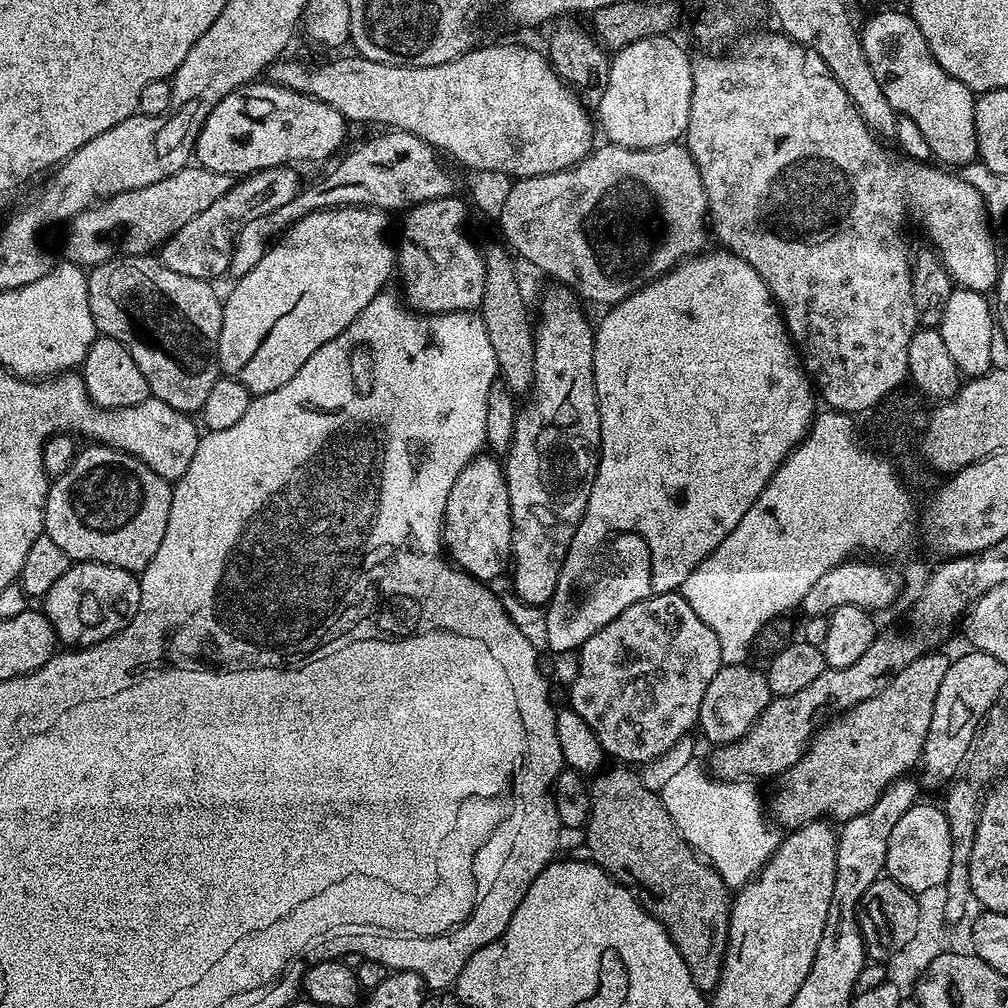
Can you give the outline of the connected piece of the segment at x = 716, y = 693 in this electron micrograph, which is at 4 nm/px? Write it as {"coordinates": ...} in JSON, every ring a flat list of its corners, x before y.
{"coordinates":[[747,663,725,664,720,667,718,674,714,674,710,686,706,686,706,695,702,697,702,710,700,711,698,728,699,731,704,731,705,738,710,742,709,745,729,744,738,738,742,738,752,729,753,722,762,714,762,710,766,710,766,706,774,698,768,685,767,675,761,669,759,672,756,668,748,667]]}

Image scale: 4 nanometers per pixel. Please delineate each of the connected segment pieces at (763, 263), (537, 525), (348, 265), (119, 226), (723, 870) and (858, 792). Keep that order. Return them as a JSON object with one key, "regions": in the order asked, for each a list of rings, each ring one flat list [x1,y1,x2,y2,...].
{"regions":[[[761,30,753,31,751,34,745,35,739,41,740,49,737,50,733,56,704,56,693,59,692,61,692,97,690,98,690,122,688,123,688,130,686,133,686,147,692,160,698,166,698,174,702,178,702,186,704,193,708,199,708,215,710,217,710,228,716,236,721,240,721,245,726,246,727,251,734,253,736,256,742,257,746,262,750,262,750,266,754,266,754,270,758,272,762,278,762,282,766,282,766,286,770,290,773,300,776,301,780,307,780,315,784,317,784,325,788,328,788,335,791,336,793,344,796,345,796,351,803,363,805,372,808,373,815,391,822,397,829,409,843,412,845,414,853,414,852,412,864,412,875,409,876,405,880,403,882,398,886,398,895,388,901,387,908,380,908,351,910,350,910,338,913,332,918,328,918,317,916,314,916,307,914,306,914,298,912,297,912,262,910,259,910,251,908,252,908,240,904,237,904,227,908,224,908,216,914,223,920,224,920,228,929,236,931,247,940,254,940,261,944,264,944,269,948,271,948,275,952,277,953,285,969,288,975,292,983,292,985,294,991,293,996,287,996,279,1000,273,1000,262,1002,259,1001,253,996,253,996,240,992,237,992,228,988,225,990,215,984,204,983,197,973,186,968,185,961,175,954,174,951,176,951,171,945,170,943,167,935,166,928,162,921,162,919,160,909,160,901,158,899,155,891,156,888,152,883,152,880,149,881,141,878,139,875,132,871,132,866,126,866,122,858,110,854,106,854,102,850,102,850,98,846,94,846,90,842,90,842,86,832,76,832,71,826,66,826,62,822,62,822,58,816,52,809,52,807,48,803,48,798,42,794,42,783,32,773,30,773,32,760,32]],[[552,286,552,289,548,293,543,293,539,302,542,320,540,326,538,322,534,330,536,345,534,346,534,382,532,383,532,391,526,397,526,403,528,405,525,408,523,405,516,413,514,438,512,439,512,445,510,446,506,459,503,461,502,467,504,477,508,483,510,514,512,515,511,563,514,567,510,572,510,577,512,576,511,591,522,602,544,606,552,599,554,590,558,586,558,574,562,570,562,562,566,562,566,554,570,550,570,542,574,538,574,534,586,514,586,502,590,502,590,490,594,486,596,467,600,461,600,411,598,410,598,402,596,401,596,383,594,382,594,328,591,323,588,325,588,320,584,317,583,310,580,309,582,307,581,301,578,299,576,293,568,288]],[[367,206,359,208,324,208,320,212,306,214,297,224,292,225,287,232,283,233,269,247,267,254,262,258,262,262,258,262,258,266,254,266,254,270,250,270,250,274,239,277,233,283,236,285,233,286,232,293,226,296,223,301,222,334,218,342,221,373,227,379,242,382,242,386,246,386,248,392,261,396,267,392,278,390,278,386,286,386,286,382,290,382,290,378,294,378,294,374,298,374,298,370,302,370,302,366,306,366,306,362,310,362,310,354,314,354,314,350,318,350,322,346,326,346,326,342,338,338,338,334,342,334,342,330,346,330,350,326,350,322,354,322,358,318,358,314,362,314,362,310,366,310,366,306,370,306,372,299,380,292,385,291,387,284,384,283,391,276,394,276,394,269,398,264,398,252,393,242,391,244,387,240,388,216,387,211]],[[189,166,178,170,178,174,170,174,170,178,162,182,154,182,138,190,110,196,107,200,97,202,80,212,73,220,67,221,63,229,65,230,63,259,69,264,79,264,81,268,91,270,97,268,99,264,115,260,117,256,146,256,155,253,175,232,182,230,182,226,190,222,190,218,202,214,206,206,218,202,218,198,222,198,231,190,233,183,233,177,226,174,218,174,214,170,206,170,199,166]],[[684,764,668,776,668,781,658,788,660,800,666,806,666,814,682,834,682,838,720,875,729,889,739,890,753,880,766,866,780,846,782,832,766,815,766,804,756,793,757,785,746,780,717,780,707,767,700,764]],[[933,650,924,653,923,656,920,656,914,662,910,662,910,666,906,666,906,670,902,670,902,674,898,674,898,678,894,678,894,682,890,682,890,686,886,686,886,690,874,694,874,698,868,698,866,702,858,702,858,706,854,706,849,712,835,717,812,737,812,743,808,745,808,749,804,751,802,758,798,762,794,762,794,766,790,766,790,770,786,770,783,776,779,777,777,784,780,785,777,786,776,793,772,796,772,804,770,800,770,816,777,825,791,830,800,828,803,824,809,824,815,820,827,818,832,822,843,822,854,818,858,814,866,814,866,810,870,810,870,806,874,806,874,802,878,802,878,798,895,780,899,780,905,774,911,773,908,771,915,764,917,767,921,763,924,755,924,743,926,742,926,730,930,730,930,717,934,715,934,698,938,698,938,686,942,686,942,678,946,678,946,670,950,663,949,657,944,657,942,653,943,651]]]}

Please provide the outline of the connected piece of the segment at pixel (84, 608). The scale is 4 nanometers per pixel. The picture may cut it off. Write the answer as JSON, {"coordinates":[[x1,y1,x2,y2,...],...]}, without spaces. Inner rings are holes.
{"coordinates":[[76,562,43,596,42,604,61,645,97,644,116,635,138,614,140,582,133,573,109,564]]}

